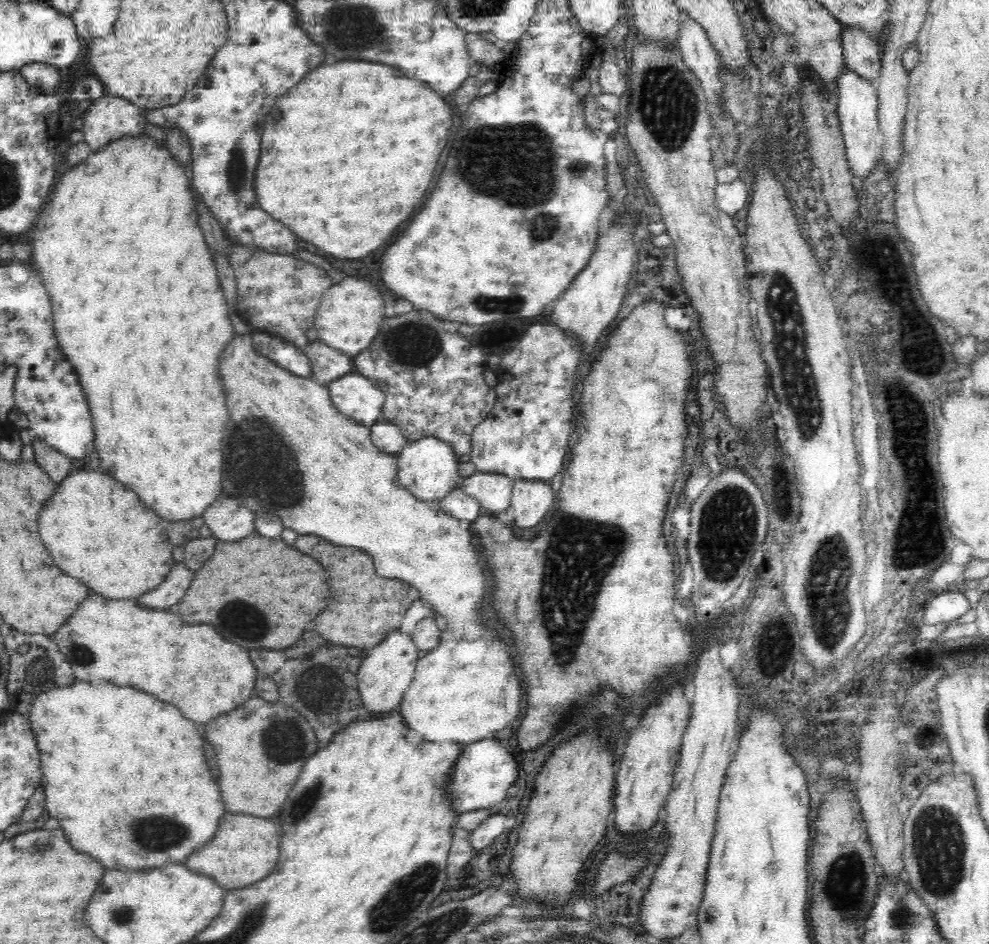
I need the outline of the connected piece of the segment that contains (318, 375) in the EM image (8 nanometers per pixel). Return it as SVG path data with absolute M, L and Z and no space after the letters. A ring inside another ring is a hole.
M319 339L304 348L311 364L311 378L328 387L334 380L344 378L353 368L353 359L336 349L326 346Z

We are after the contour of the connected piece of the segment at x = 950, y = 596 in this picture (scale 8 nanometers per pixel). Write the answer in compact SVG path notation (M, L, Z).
M946 590L939 593L932 601L925 605L925 614L922 624L936 624L960 620L972 610L972 604L962 592Z

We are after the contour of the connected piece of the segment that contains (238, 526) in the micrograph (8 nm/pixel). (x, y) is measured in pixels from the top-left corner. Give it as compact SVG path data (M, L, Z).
M226 492L206 508L204 522L212 531L212 536L232 542L248 536L254 530L255 512L248 509L244 502L228 498Z

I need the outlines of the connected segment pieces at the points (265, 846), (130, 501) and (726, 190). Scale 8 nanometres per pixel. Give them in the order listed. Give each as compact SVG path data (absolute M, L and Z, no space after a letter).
M224 812L218 824L216 834L186 856L186 868L192 872L202 872L214 878L222 888L242 888L244 884L252 884L264 878L278 860L278 842L280 842L280 826L266 818L232 814Z
M85 469L69 473L55 486L52 496L38 510L36 526L44 548L54 558L54 564L62 566L68 576L84 580L88 588L98 590L109 599L139 598L166 578L168 570L175 565L172 562L173 545L168 542L162 520L150 508L146 508L130 485L118 482L99 469Z
M741 176L732 182L718 184L715 195L718 207L731 218L734 214L738 214L744 206L749 206L752 197L748 182L742 180Z

